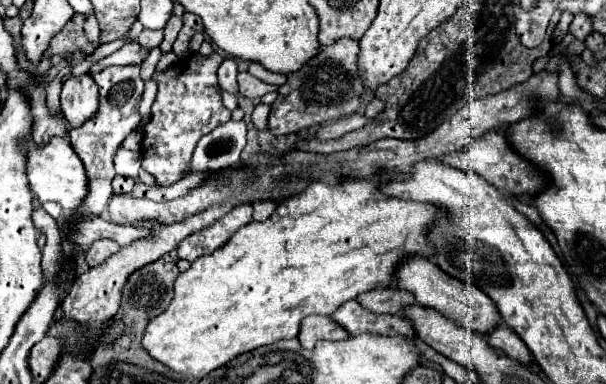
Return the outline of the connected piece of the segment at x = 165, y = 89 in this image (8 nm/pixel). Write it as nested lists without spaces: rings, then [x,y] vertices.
[[[192,52],[180,58],[168,70],[154,72],[152,78],[158,84],[158,94],[152,106],[150,124],[144,128],[142,168],[152,174],[156,186],[170,186],[188,176],[192,170],[192,152],[198,140],[230,120],[230,112],[222,104],[216,80],[216,70],[220,64],[222,56],[216,52],[208,58]]]

